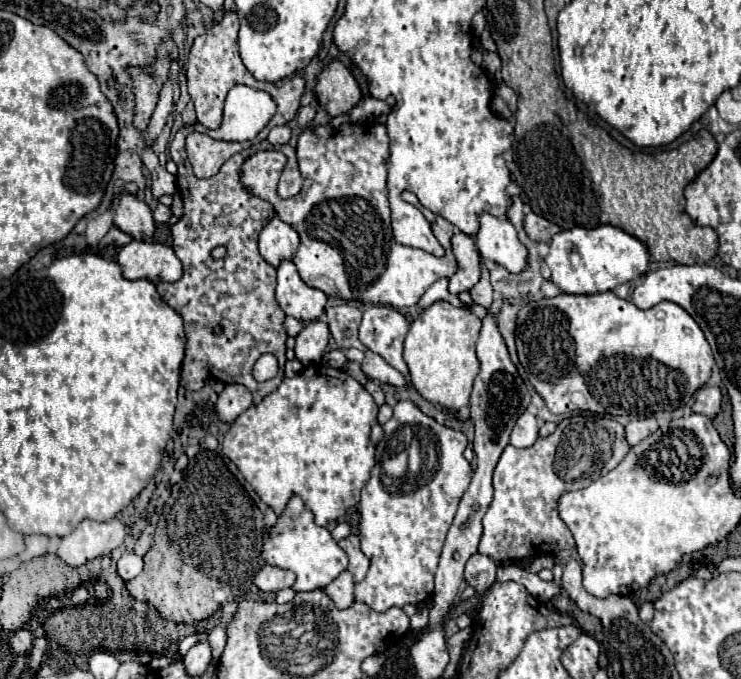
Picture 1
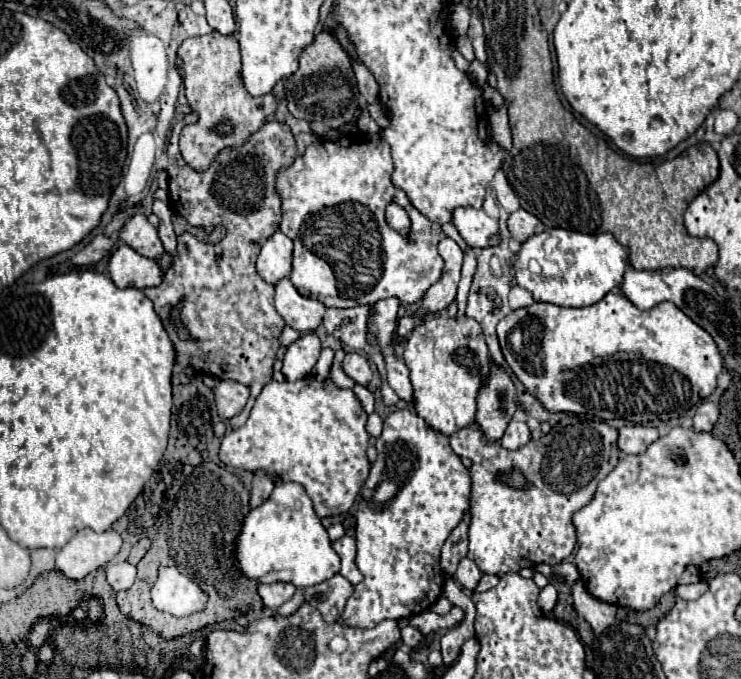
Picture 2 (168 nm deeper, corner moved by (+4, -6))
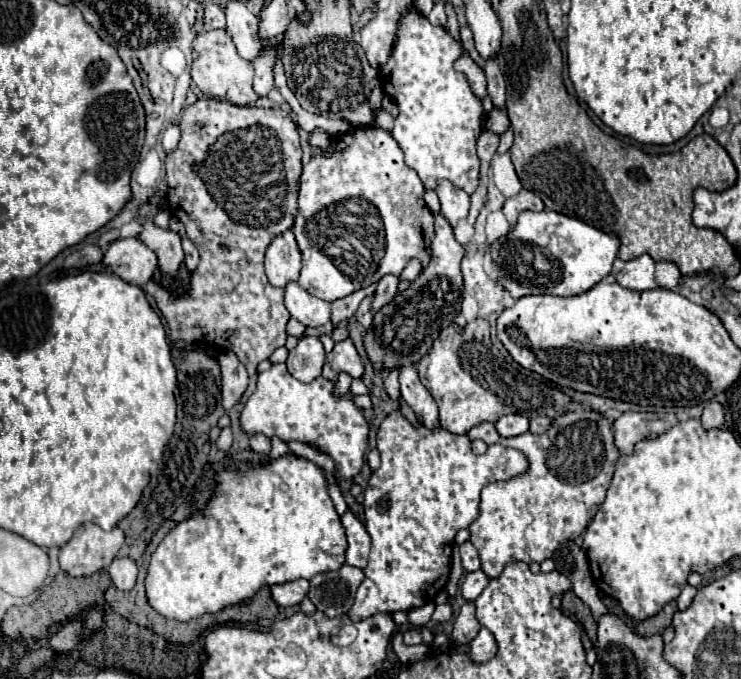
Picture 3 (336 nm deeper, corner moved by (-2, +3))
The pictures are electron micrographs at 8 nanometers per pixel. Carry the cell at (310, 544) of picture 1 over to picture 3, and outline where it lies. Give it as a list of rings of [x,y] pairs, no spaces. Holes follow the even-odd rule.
[[[295,454],[271,460],[263,466],[231,462],[215,472],[215,488],[207,504],[175,524],[151,556],[145,590],[147,602],[165,618],[187,622],[203,614],[221,612],[227,606],[247,604],[263,586],[313,578],[319,572],[339,570],[345,564],[347,538],[341,518],[329,496],[323,468]]]

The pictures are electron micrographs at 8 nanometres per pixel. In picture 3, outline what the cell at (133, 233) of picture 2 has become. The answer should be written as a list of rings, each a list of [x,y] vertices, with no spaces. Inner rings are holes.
[[[145,220],[139,240],[157,254],[159,270],[165,276],[175,278],[179,272],[179,266],[183,264],[181,238],[171,230],[161,230],[159,226],[153,224],[153,220]]]

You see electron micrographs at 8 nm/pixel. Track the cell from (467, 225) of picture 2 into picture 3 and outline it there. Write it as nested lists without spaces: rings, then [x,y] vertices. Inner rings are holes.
[[[439,180],[435,188],[441,204],[441,214],[451,222],[457,224],[459,220],[467,218],[469,212],[469,196],[461,188],[455,188],[449,180]]]

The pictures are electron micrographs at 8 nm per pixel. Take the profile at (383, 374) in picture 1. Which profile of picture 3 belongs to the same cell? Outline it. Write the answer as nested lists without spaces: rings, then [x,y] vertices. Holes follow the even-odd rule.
[[[349,338],[335,344],[335,348],[327,354],[327,362],[335,372],[345,372],[351,378],[361,378],[363,374],[361,358]]]

